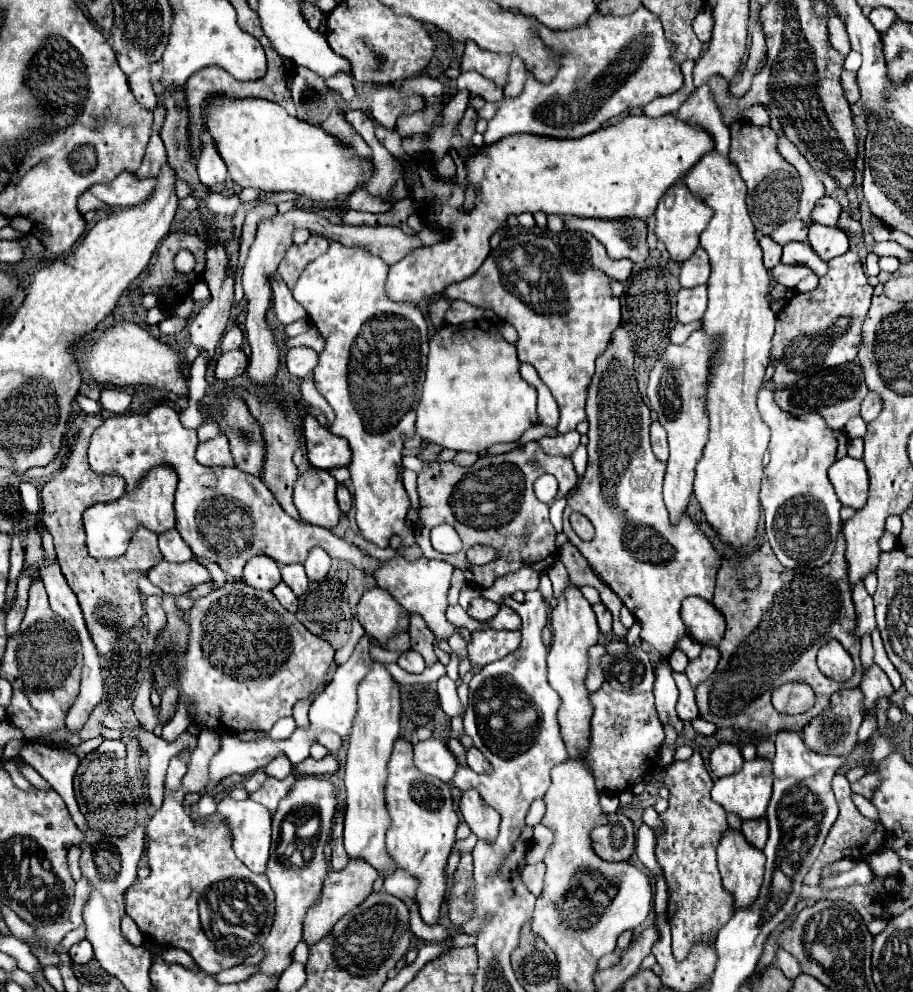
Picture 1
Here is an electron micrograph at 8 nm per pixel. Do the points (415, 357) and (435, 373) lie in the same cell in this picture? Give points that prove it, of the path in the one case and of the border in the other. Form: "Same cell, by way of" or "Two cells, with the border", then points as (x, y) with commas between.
Two cells, with the border (416, 431), (415, 422), (417, 419), (417, 406), (419, 405), (421, 399), (423, 384), (425, 381), (427, 360), (429, 355), (429, 339)

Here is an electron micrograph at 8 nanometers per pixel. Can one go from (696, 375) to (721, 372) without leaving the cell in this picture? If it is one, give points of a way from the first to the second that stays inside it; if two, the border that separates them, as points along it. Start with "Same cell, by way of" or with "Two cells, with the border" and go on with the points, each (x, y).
Two cells, with the border (702, 455), (709, 435), (709, 419), (705, 408), (705, 394), (706, 387), (709, 386), (710, 359), (714, 352), (715, 345)

